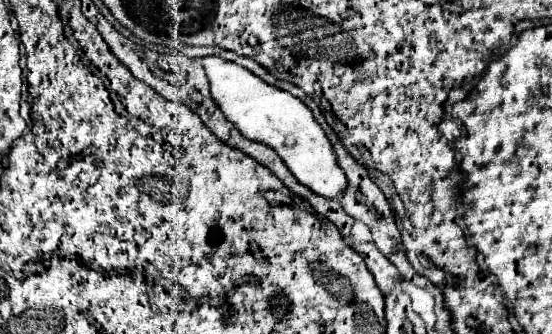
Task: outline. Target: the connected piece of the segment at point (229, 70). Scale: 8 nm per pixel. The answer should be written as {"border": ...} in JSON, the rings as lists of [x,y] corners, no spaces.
{"border":[[[204,57],[202,63],[210,79],[210,91],[216,105],[246,139],[272,147],[298,183],[308,187],[312,193],[326,199],[336,199],[346,191],[348,179],[338,165],[330,139],[314,119],[312,111],[298,97],[264,83],[248,69],[224,61],[222,57]]]}

